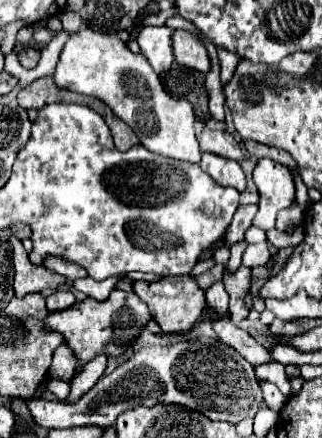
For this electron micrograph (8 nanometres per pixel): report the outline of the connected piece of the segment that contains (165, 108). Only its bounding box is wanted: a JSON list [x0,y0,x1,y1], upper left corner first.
[53,29,201,163]

